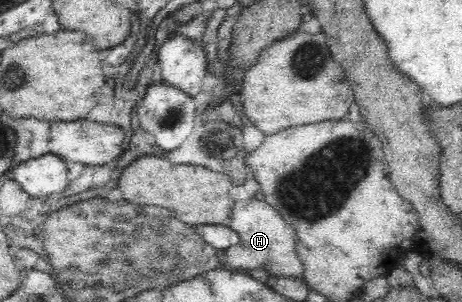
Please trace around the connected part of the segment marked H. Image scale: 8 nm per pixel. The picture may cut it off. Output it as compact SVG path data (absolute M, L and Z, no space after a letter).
M255 197L236 200L226 225L239 235L239 244L227 248L225 266L232 271L239 268L260 269L269 277L304 280L304 266L299 260L296 244L298 232L267 202Z

